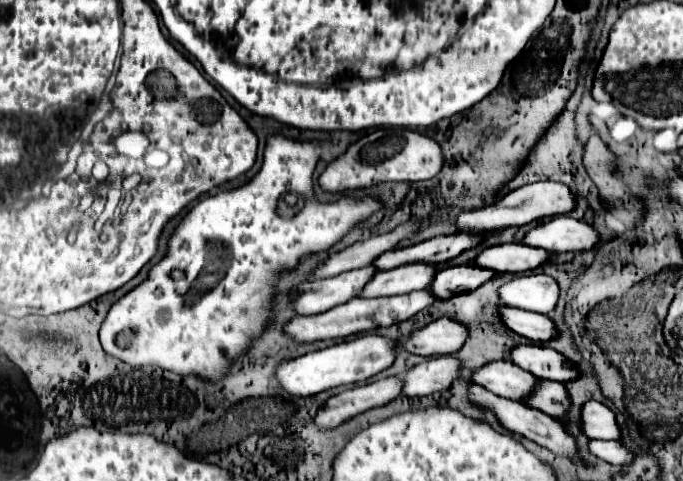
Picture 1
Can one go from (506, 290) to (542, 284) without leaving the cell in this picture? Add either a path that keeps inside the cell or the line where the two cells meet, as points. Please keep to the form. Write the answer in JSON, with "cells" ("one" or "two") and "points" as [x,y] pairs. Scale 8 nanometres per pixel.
{"cells":"one","points":[[525,293]]}

